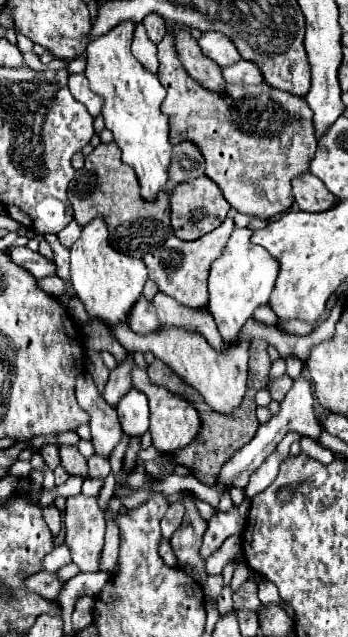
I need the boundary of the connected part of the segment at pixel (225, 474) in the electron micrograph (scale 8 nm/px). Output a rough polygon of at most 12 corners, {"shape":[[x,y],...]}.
{"shape":[[306,376],[280,402],[280,412],[220,470],[216,488],[246,486],[250,474],[296,428],[318,438],[314,414]]}

